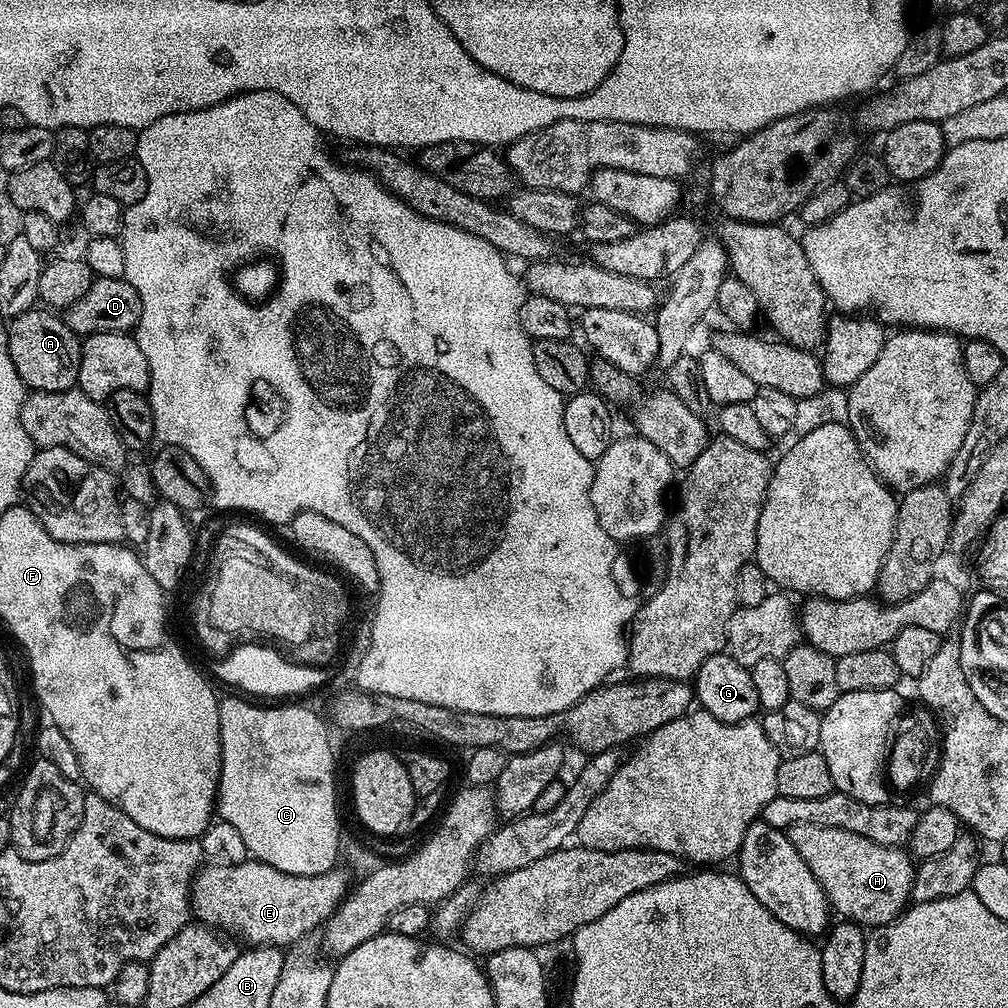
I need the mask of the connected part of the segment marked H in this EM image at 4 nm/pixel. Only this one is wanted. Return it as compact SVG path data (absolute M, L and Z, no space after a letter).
M817 824L790 826L786 831L794 850L802 854L802 862L810 866L810 874L818 878L831 911L840 915L837 917L873 929L891 924L909 907L916 870L913 857L903 847L882 846L862 834Z

